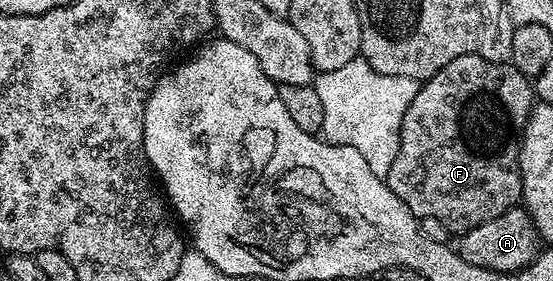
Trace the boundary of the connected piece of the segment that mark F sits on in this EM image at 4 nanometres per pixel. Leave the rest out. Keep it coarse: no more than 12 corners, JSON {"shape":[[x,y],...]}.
{"shape":[[467,53],[417,88],[388,186],[459,235],[521,204],[534,85]]}

